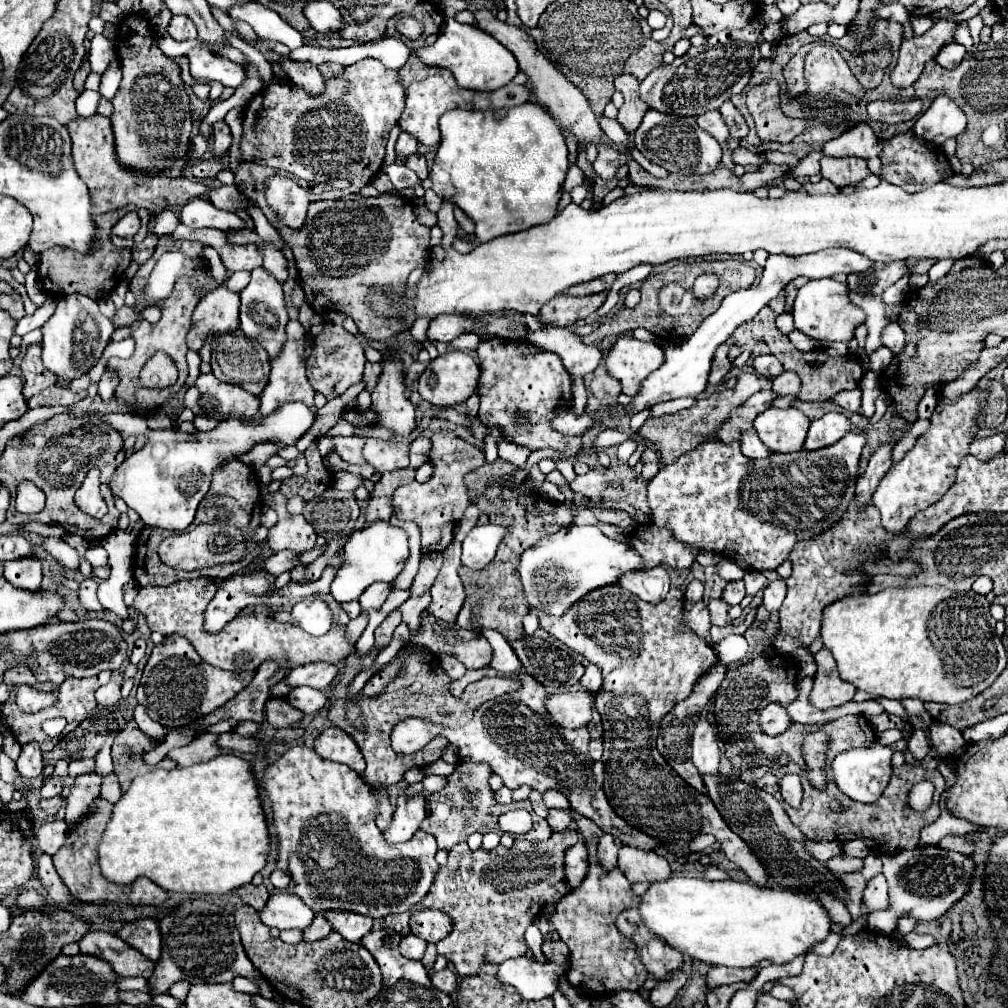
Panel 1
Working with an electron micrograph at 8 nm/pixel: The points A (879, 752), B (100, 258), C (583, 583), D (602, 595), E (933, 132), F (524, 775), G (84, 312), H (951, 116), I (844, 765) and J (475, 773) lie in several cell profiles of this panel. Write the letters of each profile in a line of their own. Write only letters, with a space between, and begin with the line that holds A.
A I
B
C
D
E H
F
G
J

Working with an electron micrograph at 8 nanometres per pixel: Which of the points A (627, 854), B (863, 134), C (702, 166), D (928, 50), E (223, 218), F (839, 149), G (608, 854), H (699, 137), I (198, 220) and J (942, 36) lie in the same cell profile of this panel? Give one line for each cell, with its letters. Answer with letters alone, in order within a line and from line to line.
A
B F
C H
D J
E I
G

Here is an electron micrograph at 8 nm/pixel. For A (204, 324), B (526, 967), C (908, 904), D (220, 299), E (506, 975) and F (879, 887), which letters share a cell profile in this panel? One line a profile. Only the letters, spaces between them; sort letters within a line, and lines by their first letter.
A D
B E
C
F

